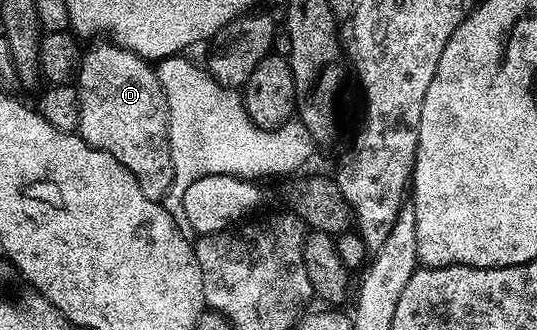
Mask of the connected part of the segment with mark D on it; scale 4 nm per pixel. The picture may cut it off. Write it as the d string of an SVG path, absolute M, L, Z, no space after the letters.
M101 41L98 47L93 47L84 52L81 56L81 67L77 70L77 78L75 80L75 90L77 93L77 125L79 134L95 149L99 149L103 153L111 153L111 157L115 157L115 161L119 161L119 165L123 165L135 177L135 181L139 181L139 189L143 189L143 197L151 197L152 199L164 200L166 193L171 189L171 181L173 180L173 166L171 165L171 149L169 148L169 110L167 109L167 101L163 89L157 80L156 70L146 60L140 59L133 51L127 51L122 47L116 46L108 41Z

